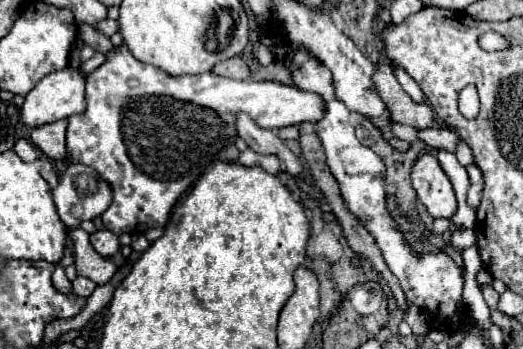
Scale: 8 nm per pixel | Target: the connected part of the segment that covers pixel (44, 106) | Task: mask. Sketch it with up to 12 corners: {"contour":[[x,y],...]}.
{"contour":[[64,68],[26,96],[28,128],[82,114],[84,76]]}

